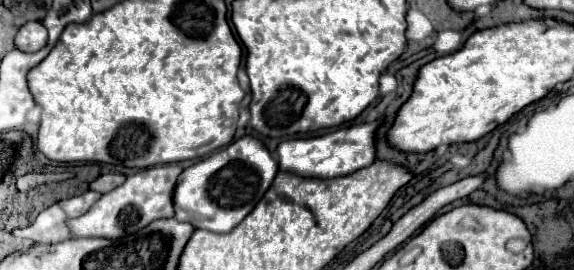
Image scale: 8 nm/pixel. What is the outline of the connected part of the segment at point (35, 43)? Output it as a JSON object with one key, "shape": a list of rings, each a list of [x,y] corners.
{"shape":[[[38,21],[22,25],[16,35],[16,47],[24,53],[36,53],[44,47],[44,43],[48,43],[48,33],[46,27]]]}

